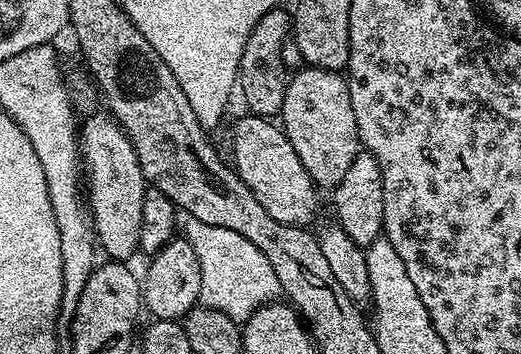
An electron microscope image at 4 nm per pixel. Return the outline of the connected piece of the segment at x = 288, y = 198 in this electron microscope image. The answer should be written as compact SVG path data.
M264 115L245 116L237 125L232 125L232 141L234 160L241 181L255 194L259 206L275 218L275 222L284 224L308 225L309 219L317 212L317 195L319 189L313 179L303 170L303 162L299 162L299 154L295 154L295 146L285 136L284 131L276 123L264 120Z

